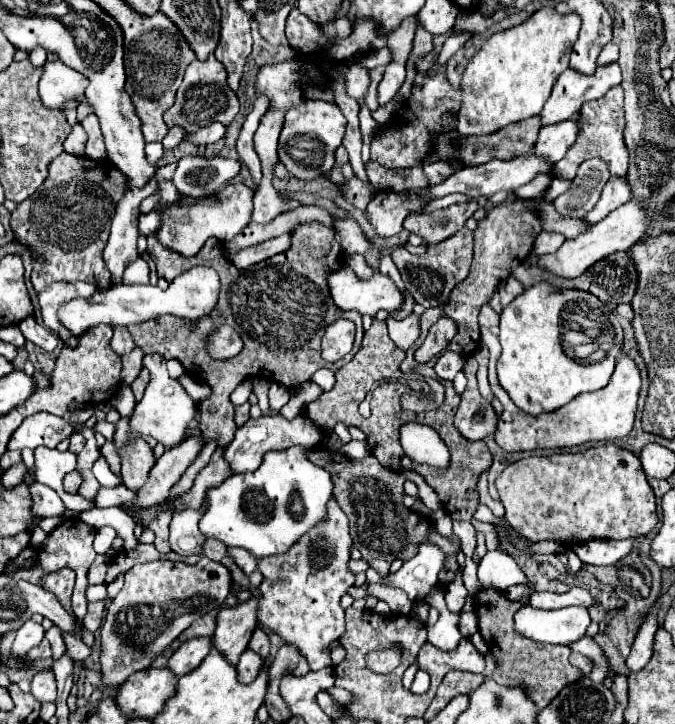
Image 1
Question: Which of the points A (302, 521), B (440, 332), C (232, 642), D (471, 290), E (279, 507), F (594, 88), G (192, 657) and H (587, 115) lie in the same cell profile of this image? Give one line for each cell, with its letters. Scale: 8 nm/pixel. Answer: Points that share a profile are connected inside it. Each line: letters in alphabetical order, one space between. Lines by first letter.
A E
B
C
D
F
G
H

